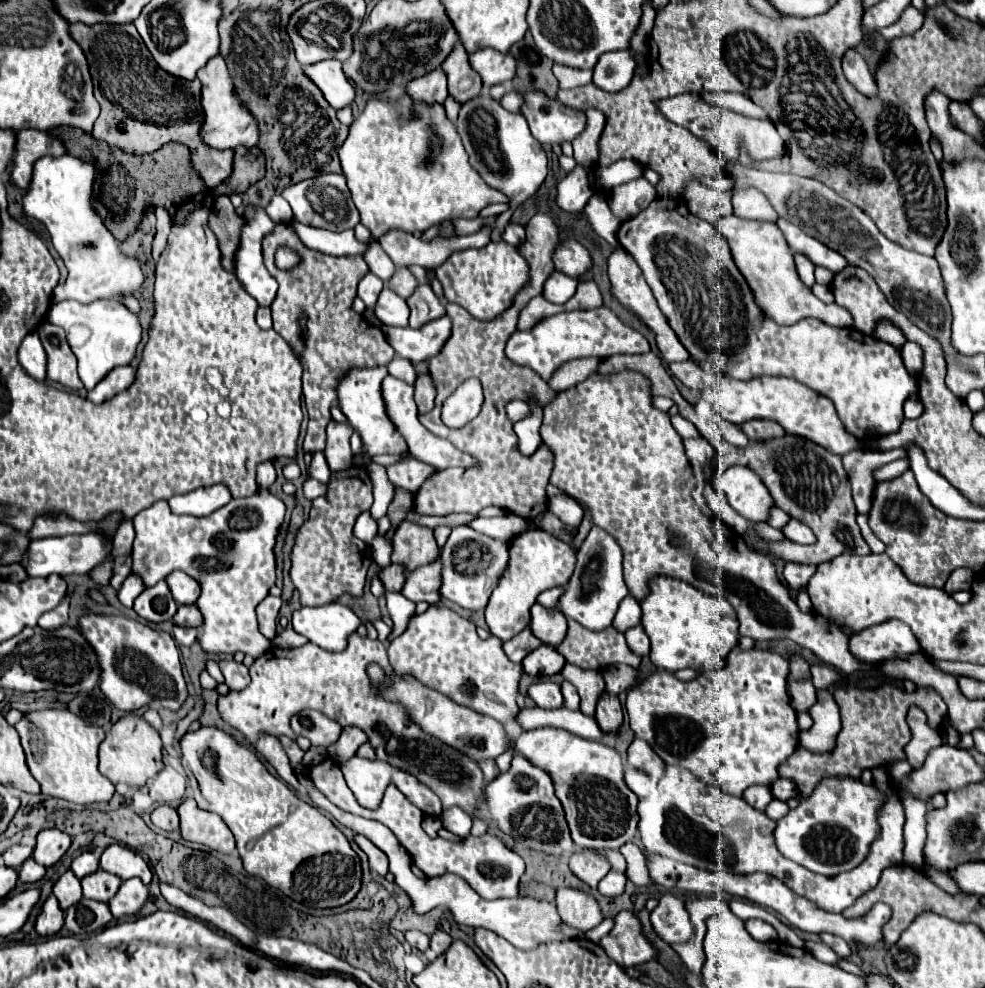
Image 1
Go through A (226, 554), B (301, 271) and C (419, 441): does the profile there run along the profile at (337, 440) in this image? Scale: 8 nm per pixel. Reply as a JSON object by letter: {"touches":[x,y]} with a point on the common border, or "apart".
{"A":"apart","B":{"touches":[326,434]},"C":"apart"}

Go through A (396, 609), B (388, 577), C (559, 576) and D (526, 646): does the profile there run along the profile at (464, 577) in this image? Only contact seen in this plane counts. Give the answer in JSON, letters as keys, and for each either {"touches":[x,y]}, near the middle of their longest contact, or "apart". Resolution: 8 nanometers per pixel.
{"A":"apart","B":"apart","C":{"touches":[498,576]},"D":"apart"}

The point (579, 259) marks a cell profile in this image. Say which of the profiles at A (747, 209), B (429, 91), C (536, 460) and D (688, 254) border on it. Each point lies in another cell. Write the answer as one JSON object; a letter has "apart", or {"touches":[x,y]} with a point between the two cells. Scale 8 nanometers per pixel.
{"A":"apart","B":"apart","C":{"touches":[553,253]},"D":"apart"}

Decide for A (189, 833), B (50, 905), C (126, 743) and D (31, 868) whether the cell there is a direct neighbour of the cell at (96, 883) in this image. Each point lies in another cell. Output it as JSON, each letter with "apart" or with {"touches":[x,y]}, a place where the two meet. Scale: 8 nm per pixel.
{"A":"apart","B":"apart","C":"apart","D":"apart"}

